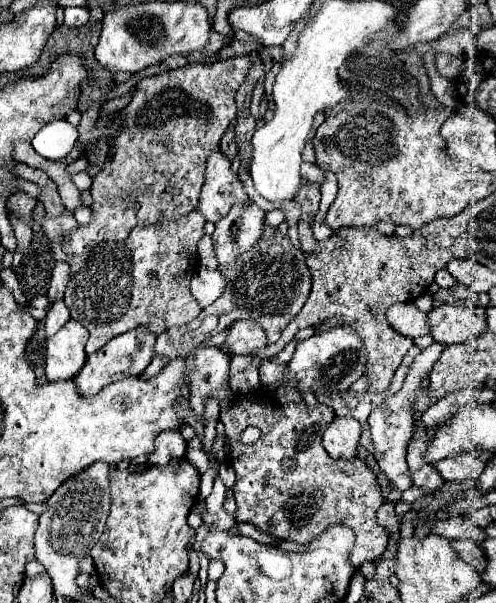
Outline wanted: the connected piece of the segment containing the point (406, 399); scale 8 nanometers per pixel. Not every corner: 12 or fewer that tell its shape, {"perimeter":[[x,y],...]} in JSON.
{"perimeter":[[433,342],[411,364],[403,388],[371,416],[379,466],[399,490],[413,482],[405,450],[413,396],[443,352]]}

